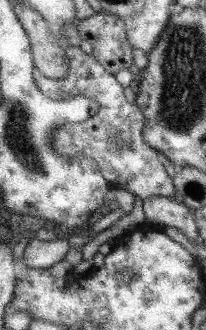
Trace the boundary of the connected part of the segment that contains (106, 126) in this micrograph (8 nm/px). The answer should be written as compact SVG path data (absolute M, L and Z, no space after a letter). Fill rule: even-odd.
M79 46L69 47L65 49L68 58L68 71L62 79L51 80L41 74L37 75L37 89L40 90L45 97L51 101L63 101L73 99L75 95L81 95L89 101L97 103L96 113L85 120L79 122L63 123L57 125L56 129L50 134L50 148L61 158L66 160L81 160L86 158L92 160L97 168L100 169L101 176L108 180L109 186L119 188L130 192L140 199L149 198L150 196L168 197L175 193L172 179L165 173L164 166L157 159L157 151L149 148L144 143L141 131L144 124L144 115L135 104L128 104L123 96L123 88L115 81L115 77L103 70L103 67L95 60L91 54L84 53ZM109 129L116 130L116 136L108 134Z

